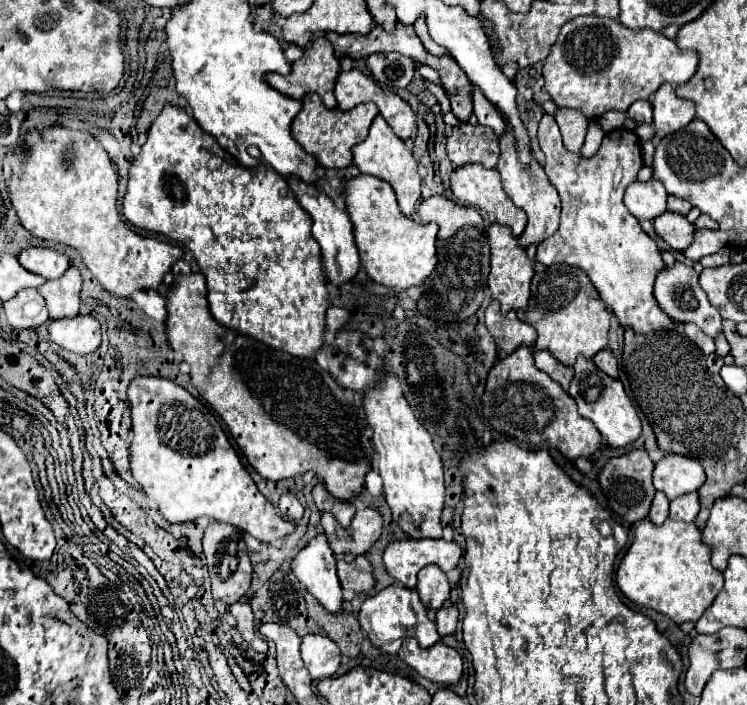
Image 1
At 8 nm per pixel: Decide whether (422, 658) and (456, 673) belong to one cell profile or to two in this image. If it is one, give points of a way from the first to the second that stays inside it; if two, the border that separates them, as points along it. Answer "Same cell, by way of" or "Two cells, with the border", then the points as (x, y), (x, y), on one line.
Same cell, by way of (433, 670)

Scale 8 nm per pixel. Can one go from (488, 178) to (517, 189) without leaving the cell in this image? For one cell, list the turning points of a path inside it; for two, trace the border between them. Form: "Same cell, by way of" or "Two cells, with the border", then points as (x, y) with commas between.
Two cells, with the border (496, 168), (500, 172), (504, 191), (527, 215), (527, 224), (525, 224), (524, 232), (518, 238)

